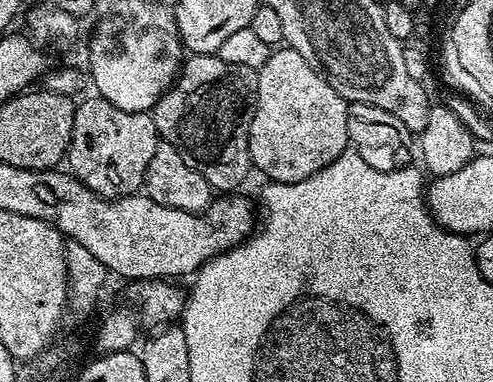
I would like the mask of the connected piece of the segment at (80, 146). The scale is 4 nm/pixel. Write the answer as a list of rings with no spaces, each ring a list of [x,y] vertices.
[[[92,95],[87,101],[79,100],[74,107],[68,169],[97,197],[128,197],[143,188],[148,163],[152,163],[159,143],[158,122],[149,112],[124,111],[124,107]]]

